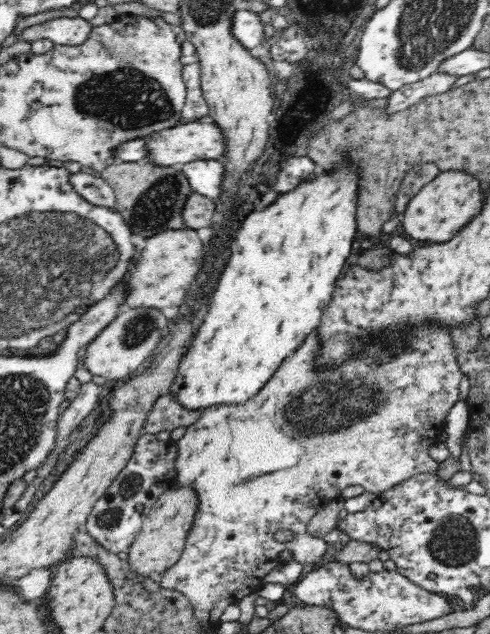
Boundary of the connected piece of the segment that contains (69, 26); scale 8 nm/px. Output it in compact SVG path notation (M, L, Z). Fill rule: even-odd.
M58 17L45 23L25 28L22 39L31 43L38 39L47 38L54 44L78 46L89 39L93 26L87 19L77 17Z

